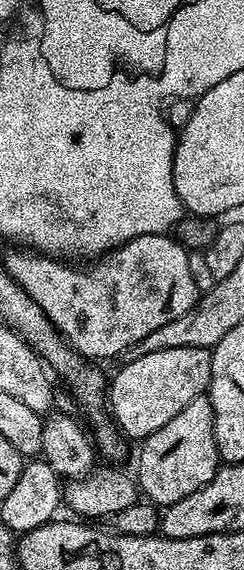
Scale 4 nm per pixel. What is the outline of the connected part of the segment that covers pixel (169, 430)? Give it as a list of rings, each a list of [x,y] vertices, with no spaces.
[[[207,395],[194,398],[190,406],[178,410],[162,430],[154,430],[139,445],[140,461],[136,464],[135,479],[138,488],[144,492],[149,501],[157,506],[167,506],[174,502],[182,502],[190,494],[194,494],[206,482],[214,478],[222,461],[218,454],[218,446],[214,438],[214,410]]]

